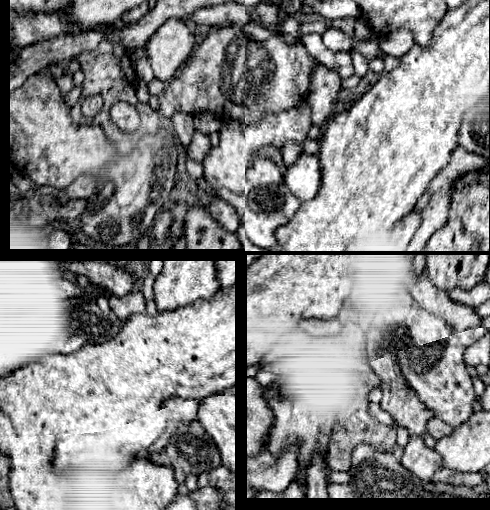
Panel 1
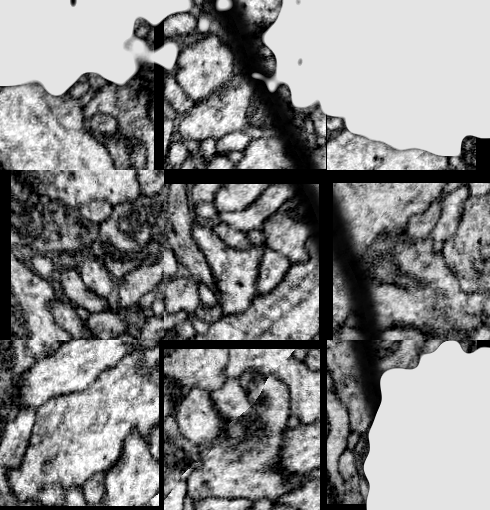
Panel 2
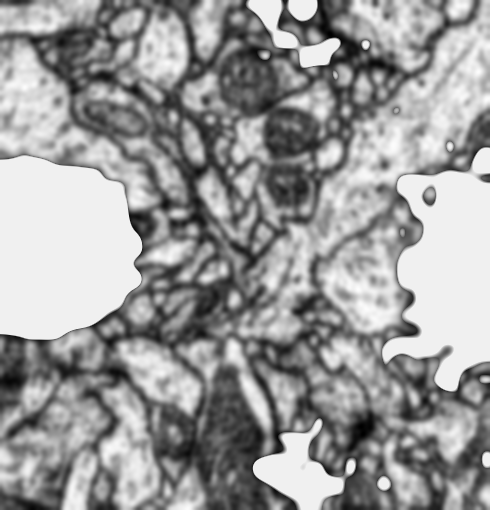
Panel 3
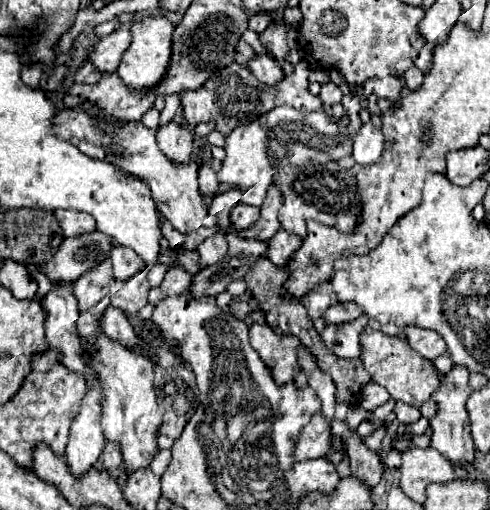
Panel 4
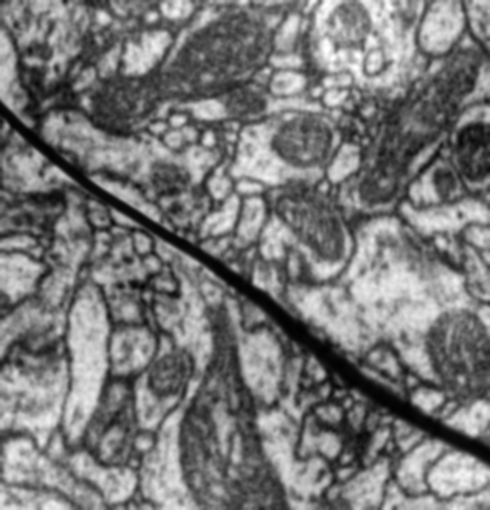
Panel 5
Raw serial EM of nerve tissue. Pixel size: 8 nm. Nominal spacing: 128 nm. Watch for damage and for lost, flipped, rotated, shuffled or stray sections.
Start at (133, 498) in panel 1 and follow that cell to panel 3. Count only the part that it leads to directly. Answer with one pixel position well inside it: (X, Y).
(128, 455)

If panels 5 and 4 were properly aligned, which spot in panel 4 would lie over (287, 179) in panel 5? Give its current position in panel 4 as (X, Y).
(308, 160)

